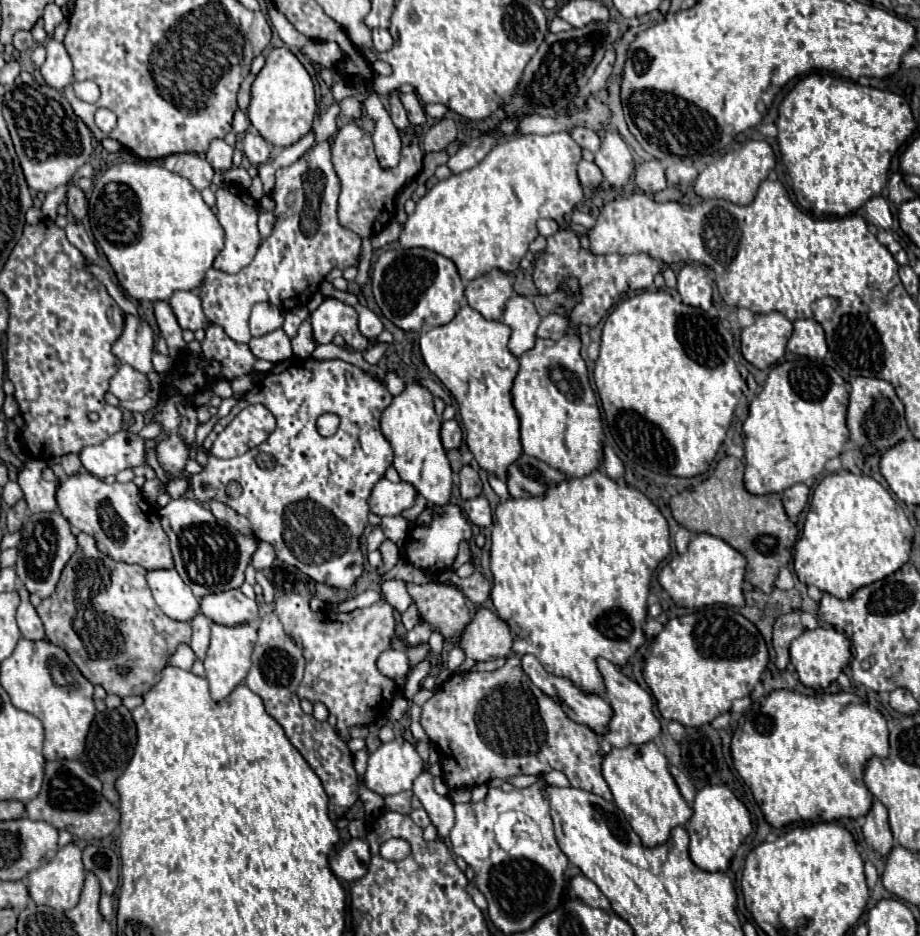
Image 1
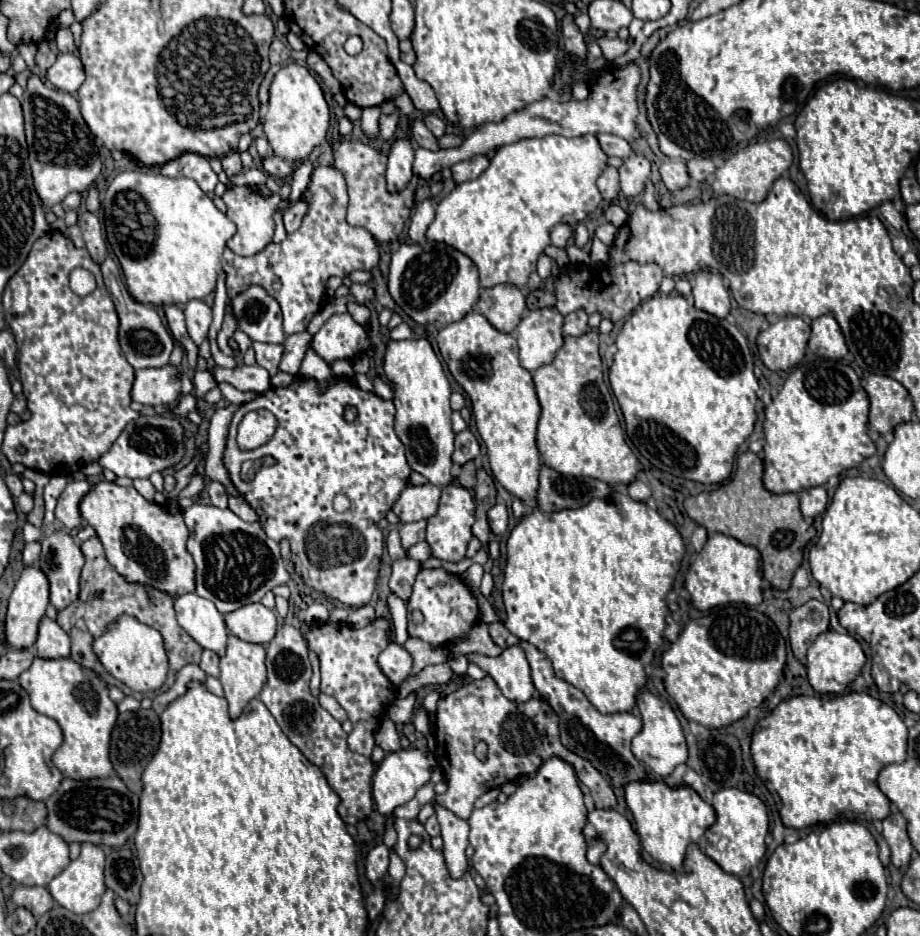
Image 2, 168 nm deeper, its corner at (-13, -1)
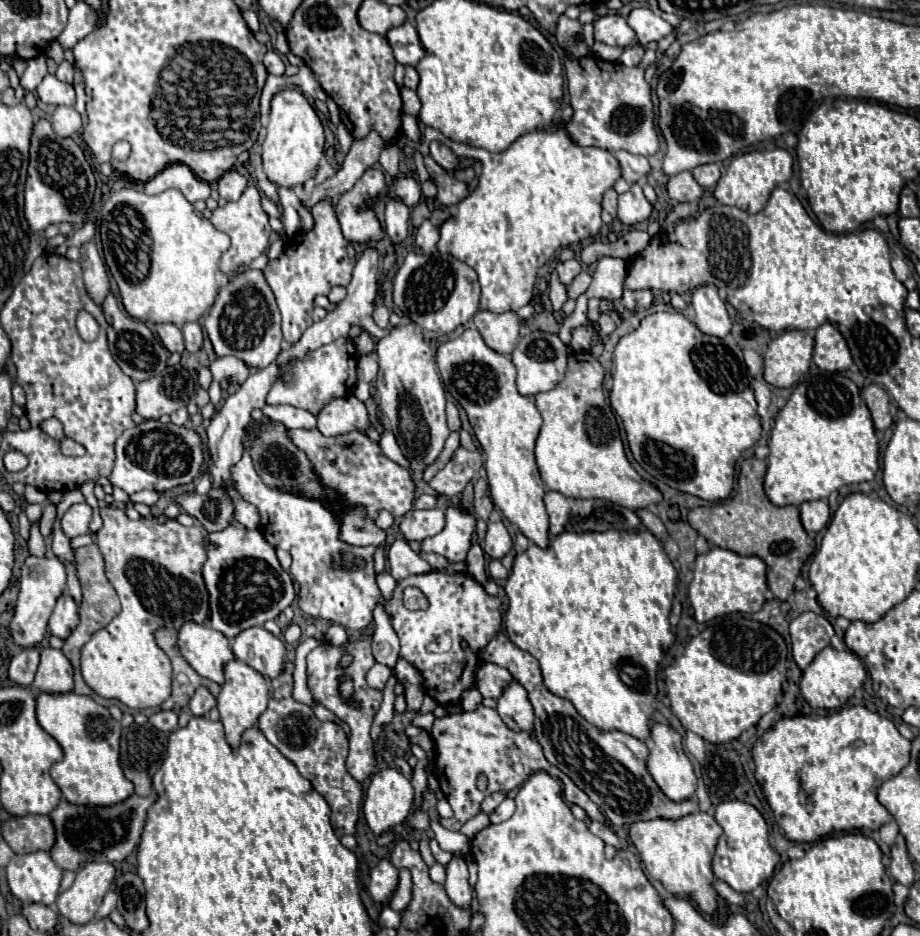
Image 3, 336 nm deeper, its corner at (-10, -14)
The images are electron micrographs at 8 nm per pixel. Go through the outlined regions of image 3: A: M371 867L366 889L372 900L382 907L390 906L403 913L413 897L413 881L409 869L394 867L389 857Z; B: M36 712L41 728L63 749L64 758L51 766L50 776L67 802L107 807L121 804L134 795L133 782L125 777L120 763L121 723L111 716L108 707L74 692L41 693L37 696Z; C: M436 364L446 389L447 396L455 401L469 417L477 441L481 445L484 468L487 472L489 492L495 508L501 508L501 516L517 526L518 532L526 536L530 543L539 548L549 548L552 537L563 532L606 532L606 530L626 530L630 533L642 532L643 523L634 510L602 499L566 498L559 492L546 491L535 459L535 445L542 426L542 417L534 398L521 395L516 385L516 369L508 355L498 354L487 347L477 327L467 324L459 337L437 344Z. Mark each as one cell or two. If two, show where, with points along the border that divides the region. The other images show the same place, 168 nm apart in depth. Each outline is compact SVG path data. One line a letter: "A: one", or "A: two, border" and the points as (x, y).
A: two, border (398, 869), (398, 881), (390, 897), (390, 905)
B: one
C: two, border (546, 491), (543, 502), (549, 520), (548, 533), (551, 537)

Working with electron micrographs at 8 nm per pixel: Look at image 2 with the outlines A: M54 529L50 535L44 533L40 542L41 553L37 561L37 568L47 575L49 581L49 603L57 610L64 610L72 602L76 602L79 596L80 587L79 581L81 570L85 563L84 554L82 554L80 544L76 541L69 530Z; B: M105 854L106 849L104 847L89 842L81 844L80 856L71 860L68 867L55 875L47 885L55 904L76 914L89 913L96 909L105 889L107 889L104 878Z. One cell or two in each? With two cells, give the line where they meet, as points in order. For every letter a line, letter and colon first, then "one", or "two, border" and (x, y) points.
A: one
B: one

